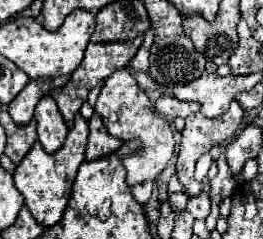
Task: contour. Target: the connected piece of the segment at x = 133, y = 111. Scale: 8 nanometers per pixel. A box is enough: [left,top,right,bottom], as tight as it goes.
[95,66,175,186]

